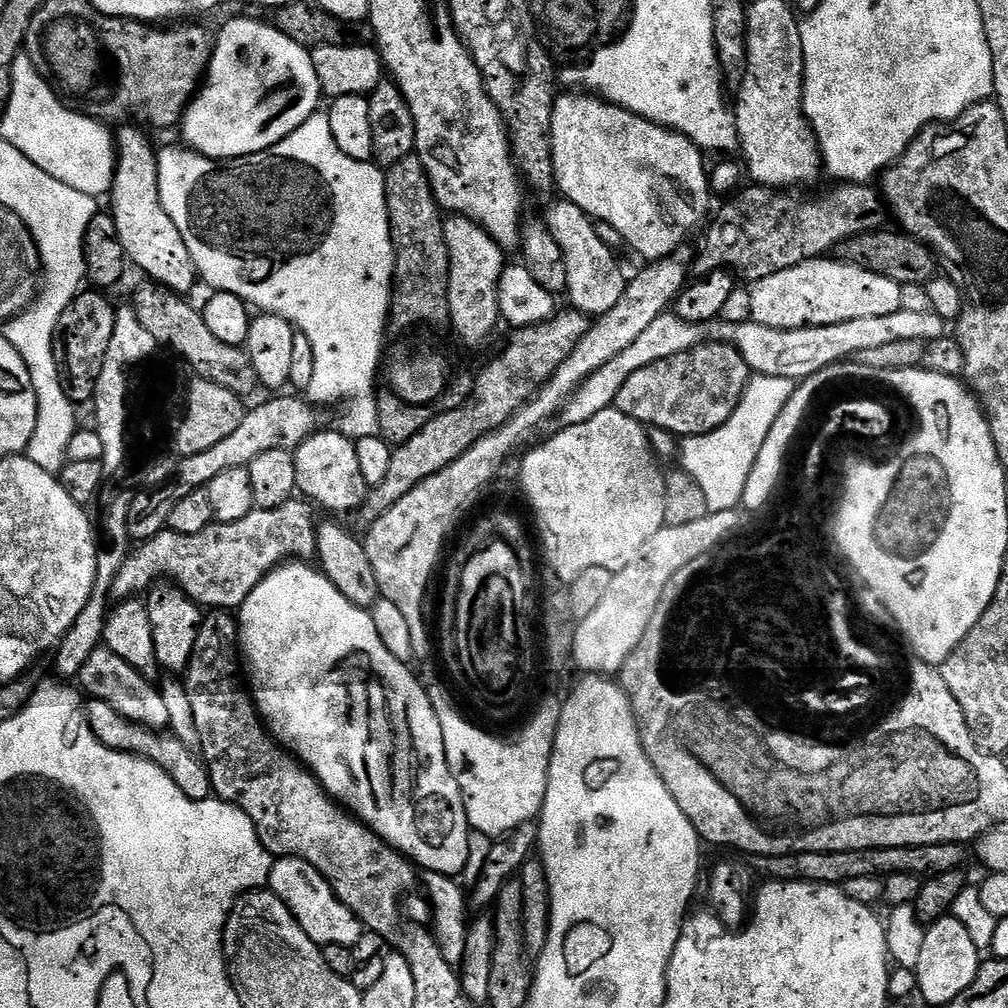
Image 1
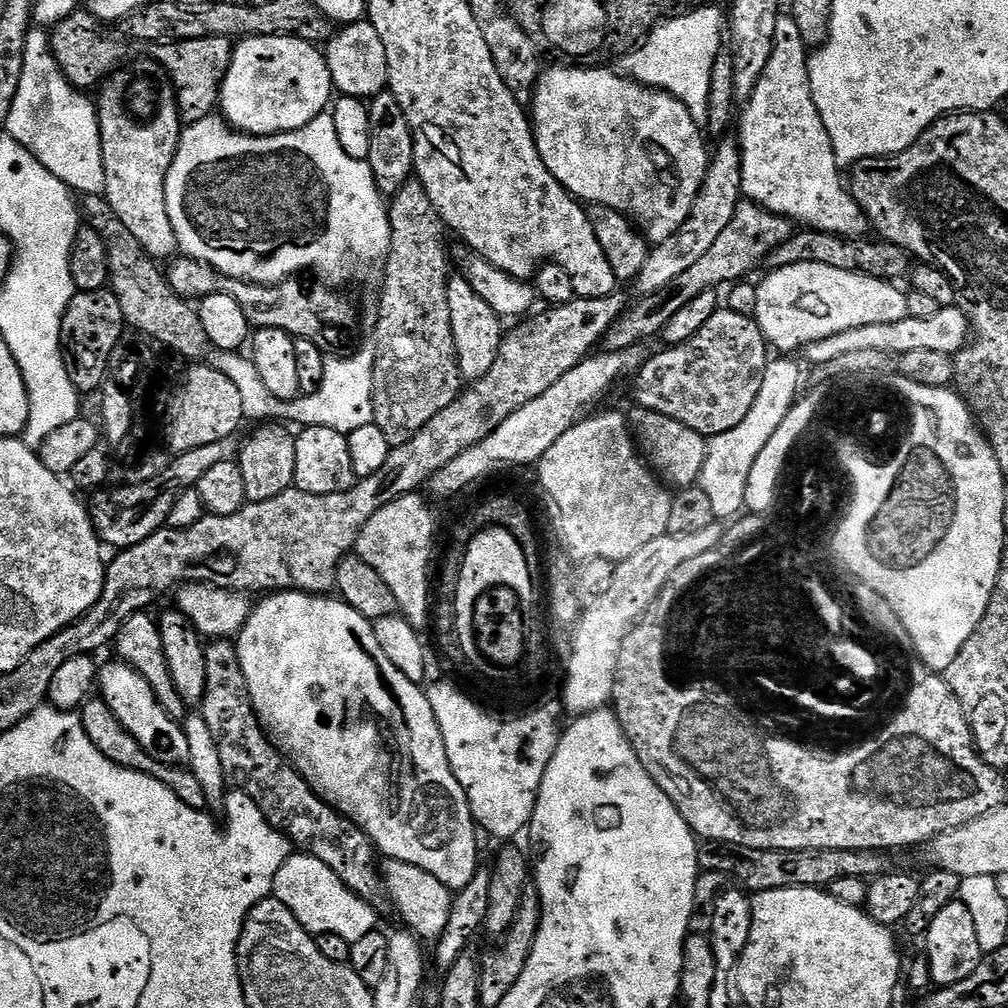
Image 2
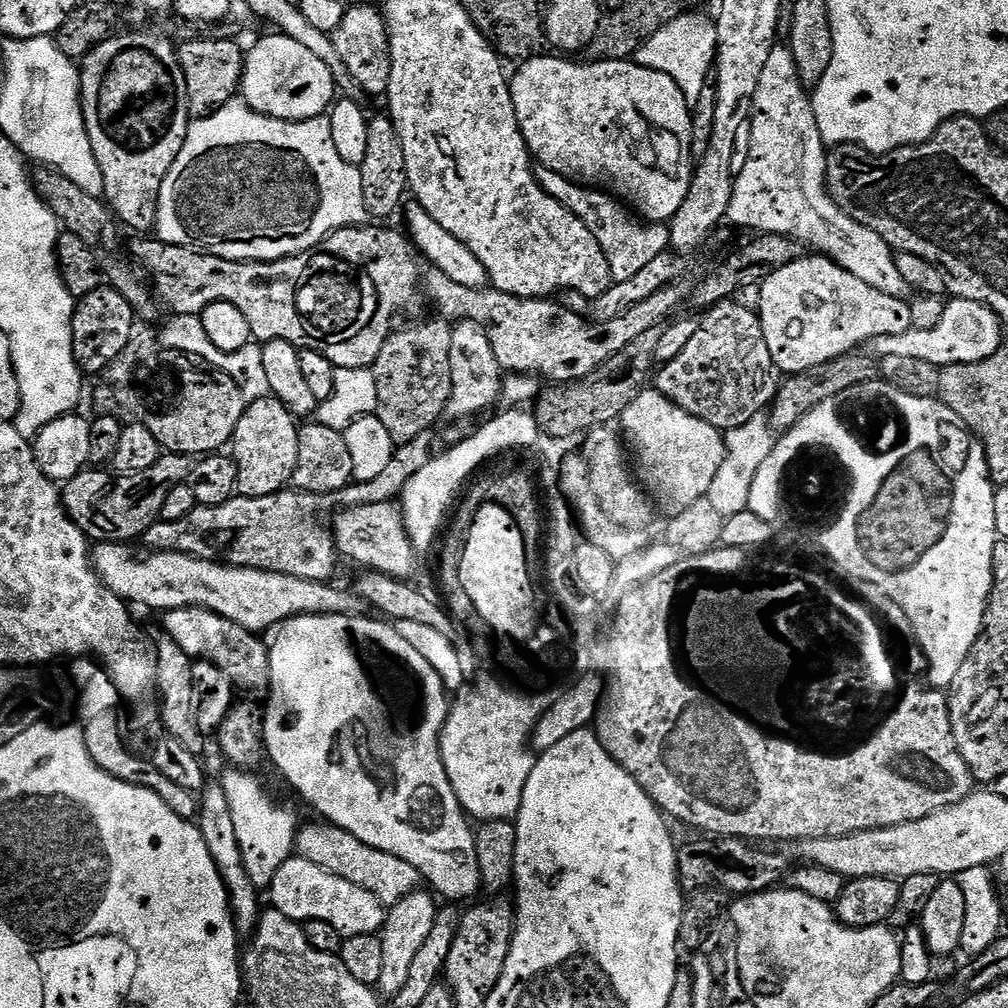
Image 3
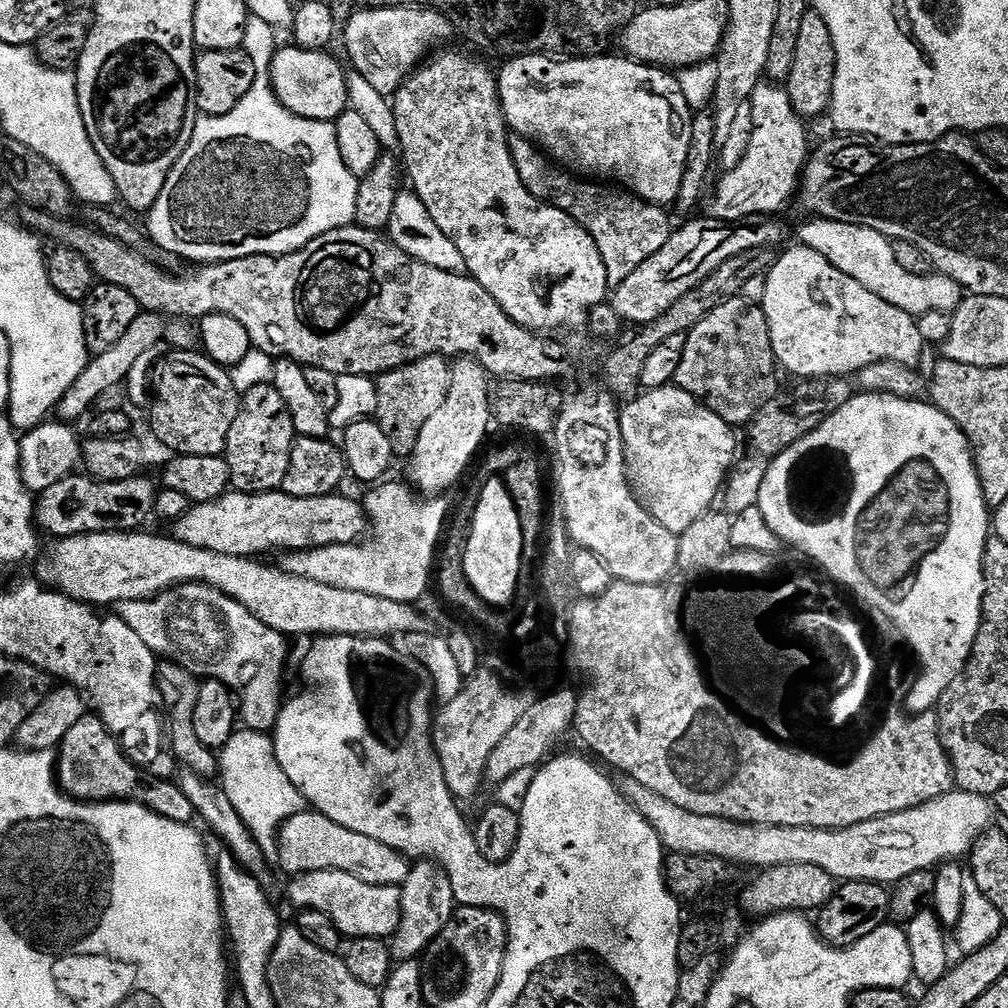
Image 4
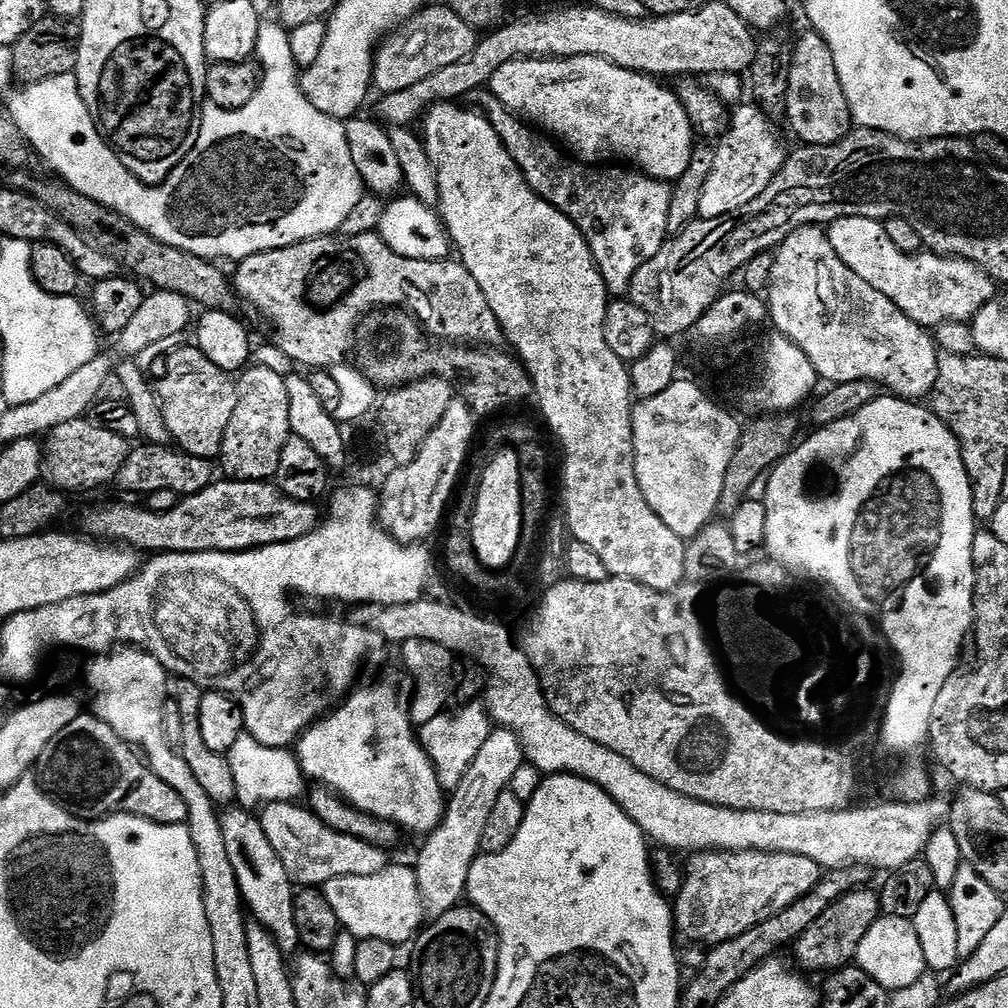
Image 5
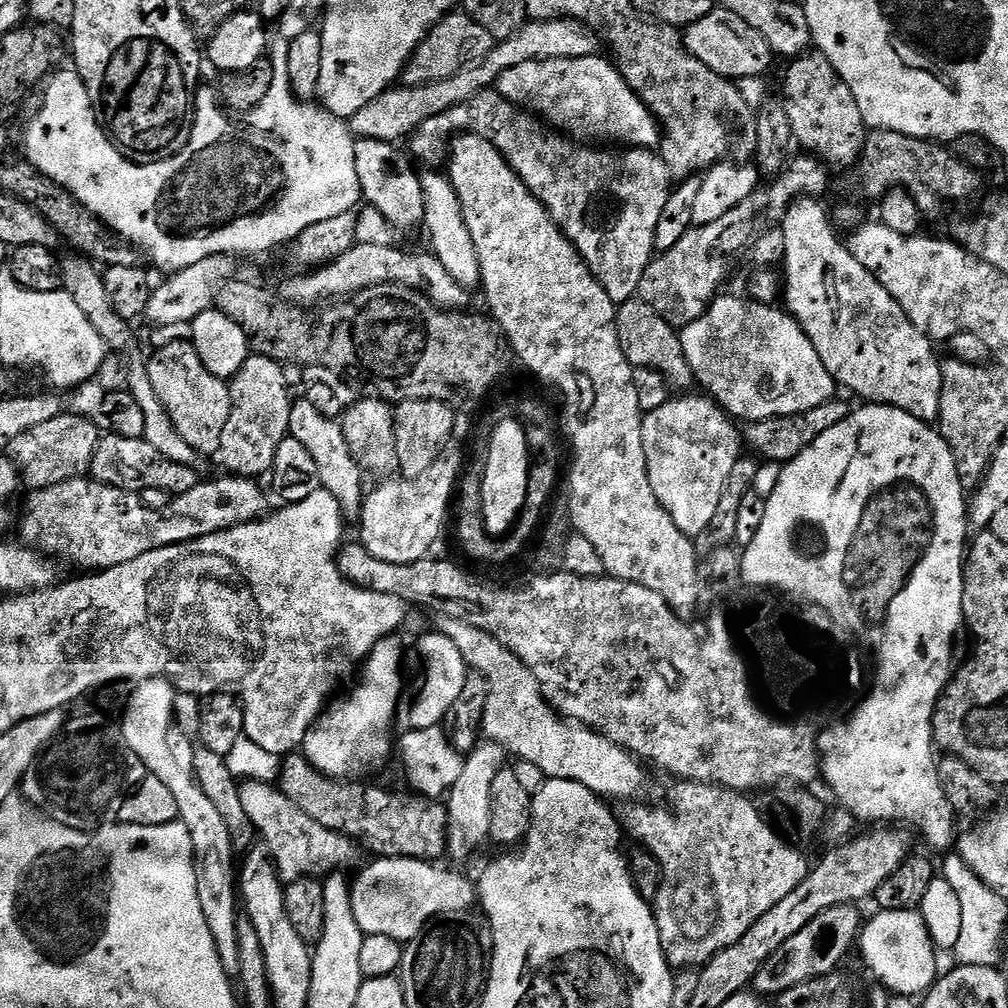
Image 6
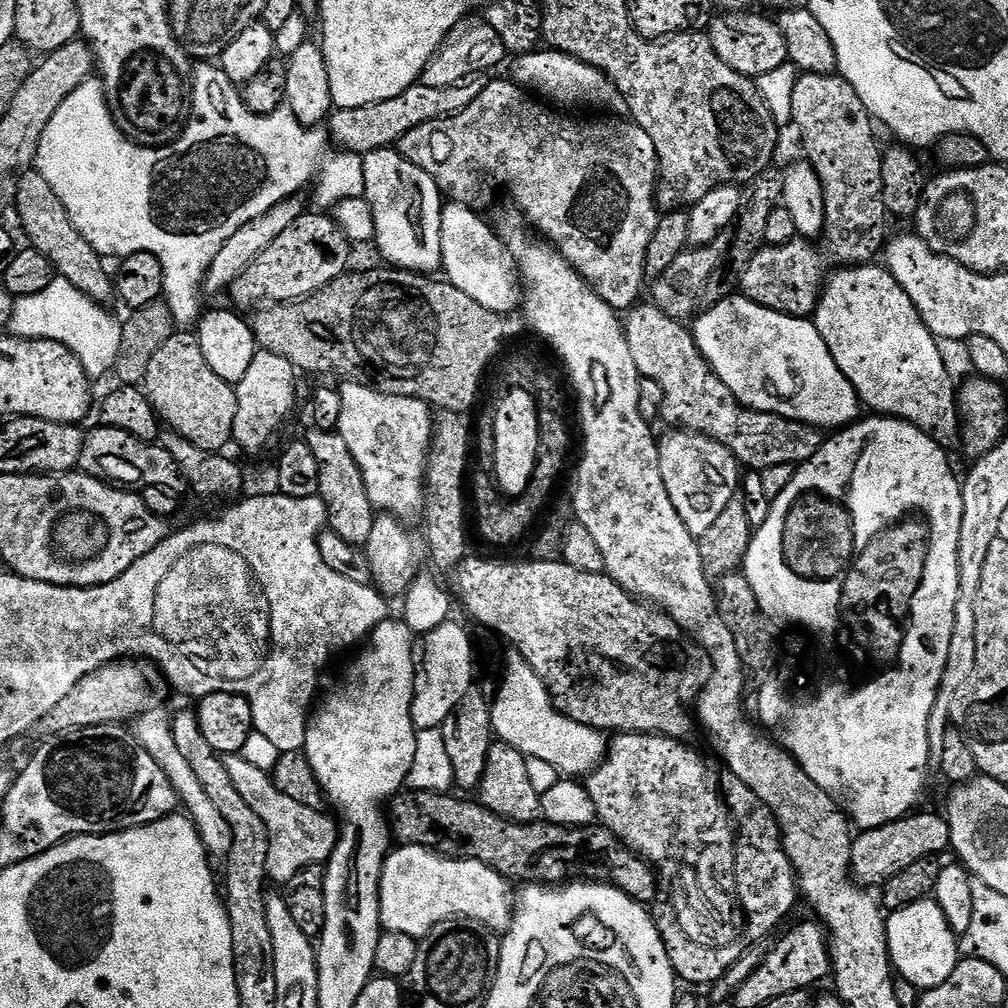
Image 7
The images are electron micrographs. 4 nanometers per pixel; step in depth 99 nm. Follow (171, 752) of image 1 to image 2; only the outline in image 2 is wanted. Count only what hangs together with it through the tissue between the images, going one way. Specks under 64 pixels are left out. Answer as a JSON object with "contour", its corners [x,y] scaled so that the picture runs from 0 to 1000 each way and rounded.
{"contour":[[[85,693],[78,703],[77,709],[89,736],[93,736],[96,745],[105,752],[109,752],[109,756],[134,766],[140,766],[157,776],[161,776],[185,800],[199,804],[207,801],[206,793],[202,791],[202,785],[200,784],[200,776],[196,776],[196,772],[186,761],[162,758],[153,752],[149,752],[149,748],[145,748],[145,744],[141,744],[141,740],[137,738],[135,733],[123,723],[121,716],[117,716],[117,712],[113,712],[109,700],[105,700],[103,693]]]}

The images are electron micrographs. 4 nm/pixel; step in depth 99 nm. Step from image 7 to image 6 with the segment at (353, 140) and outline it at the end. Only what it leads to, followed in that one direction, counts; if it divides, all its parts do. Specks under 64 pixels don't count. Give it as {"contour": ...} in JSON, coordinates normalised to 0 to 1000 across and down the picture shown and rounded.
{"contour":[[[524,20],[506,38],[489,43],[479,60],[464,64],[454,73],[430,83],[410,83],[408,85],[390,85],[384,87],[371,101],[363,101],[355,113],[347,117],[350,136],[359,139],[378,139],[384,143],[393,143],[397,138],[408,136],[419,121],[446,109],[450,105],[462,102],[475,91],[487,88],[492,78],[509,65],[518,65],[518,62],[531,60],[553,60],[554,58],[577,58],[592,55],[593,37],[590,32],[572,20]]]}

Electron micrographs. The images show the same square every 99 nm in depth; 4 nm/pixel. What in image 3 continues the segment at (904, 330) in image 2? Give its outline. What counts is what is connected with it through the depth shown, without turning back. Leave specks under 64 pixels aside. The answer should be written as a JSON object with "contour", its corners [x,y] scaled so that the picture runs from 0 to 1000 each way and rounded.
{"contour":[[[944,296],[938,301],[935,315],[931,315],[931,323],[923,327],[911,327],[906,324],[895,331],[867,335],[855,343],[855,349],[870,359],[875,355],[884,355],[888,351],[923,359],[932,366],[943,361],[969,361],[982,355],[992,346],[994,340],[992,328],[994,328],[993,319],[983,306],[965,298]]]}

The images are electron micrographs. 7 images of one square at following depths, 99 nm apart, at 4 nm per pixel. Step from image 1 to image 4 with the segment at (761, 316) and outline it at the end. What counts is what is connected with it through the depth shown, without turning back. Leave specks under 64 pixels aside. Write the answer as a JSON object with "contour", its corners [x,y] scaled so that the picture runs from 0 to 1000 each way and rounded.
{"contour":[[[797,244],[782,246],[771,253],[766,266],[758,274],[760,292],[756,299],[767,351],[775,366],[787,369],[790,375],[813,375],[815,373],[840,373],[855,368],[867,359],[895,359],[906,363],[914,359],[913,352],[919,348],[915,331],[911,331],[910,314],[875,300],[871,292],[863,292],[855,280],[847,280],[843,272],[835,272],[812,248]]]}

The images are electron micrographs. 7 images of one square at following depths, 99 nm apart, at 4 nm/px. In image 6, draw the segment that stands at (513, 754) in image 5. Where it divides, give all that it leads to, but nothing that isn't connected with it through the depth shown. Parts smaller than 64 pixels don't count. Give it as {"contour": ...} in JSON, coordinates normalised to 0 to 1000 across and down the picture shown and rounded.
{"contour":[[[486,733],[473,737],[472,741],[460,750],[458,768],[454,768],[454,776],[442,790],[446,829],[456,841],[472,841],[488,828],[488,785],[490,772],[502,760],[502,747],[497,738],[491,738]]]}

